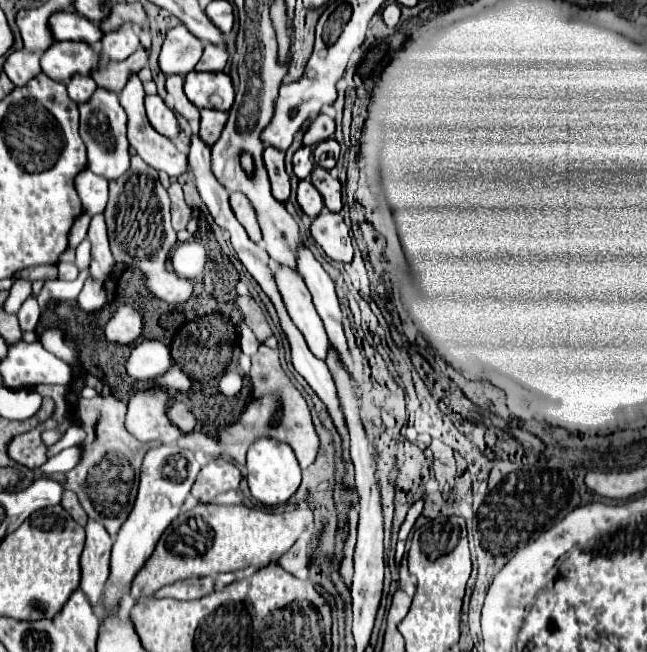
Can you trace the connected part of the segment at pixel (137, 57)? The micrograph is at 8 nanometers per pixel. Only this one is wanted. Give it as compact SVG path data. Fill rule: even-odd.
M139 47L139 51L135 51L135 55L131 55L131 59L125 59L123 63L111 63L107 59L103 59L103 63L107 63L107 71L99 71L99 75L93 75L93 79L99 83L101 89L107 89L115 95L121 95L121 91L127 85L127 79L131 79L131 75L138 73L142 82L152 79L151 70L145 67L147 53L141 47Z

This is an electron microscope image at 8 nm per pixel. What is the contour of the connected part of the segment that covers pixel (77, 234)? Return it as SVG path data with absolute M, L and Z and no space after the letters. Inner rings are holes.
M81 213L81 215L75 219L75 223L73 223L71 231L69 231L69 245L71 245L71 247L77 247L77 245L87 237L89 221L91 221L91 217L89 217L87 213Z

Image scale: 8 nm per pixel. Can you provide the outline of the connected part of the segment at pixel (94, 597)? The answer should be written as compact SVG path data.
M89 519L85 531L87 531L87 541L81 555L79 589L85 593L89 603L97 607L101 603L105 581L109 575L109 553L113 539L105 531L105 527L101 523L95 523L93 519Z

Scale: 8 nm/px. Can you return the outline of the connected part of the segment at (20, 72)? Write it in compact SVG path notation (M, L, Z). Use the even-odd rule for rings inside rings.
M13 51L5 61L5 73L15 87L25 87L35 75L41 73L41 55L31 55L29 51Z

